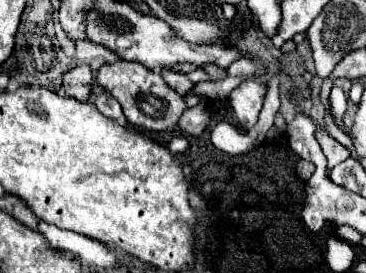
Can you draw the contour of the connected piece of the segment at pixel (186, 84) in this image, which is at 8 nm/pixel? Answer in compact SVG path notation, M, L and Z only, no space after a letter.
M166 68L162 70L162 78L164 78L164 80L166 80L166 84L168 84L172 90L176 90L180 96L186 96L186 94L194 88L194 84L188 80L188 76L168 72Z

